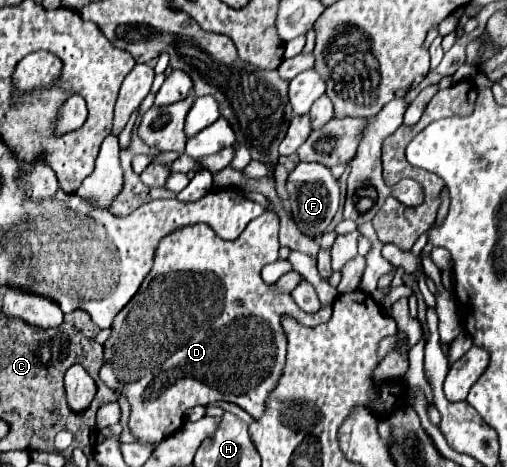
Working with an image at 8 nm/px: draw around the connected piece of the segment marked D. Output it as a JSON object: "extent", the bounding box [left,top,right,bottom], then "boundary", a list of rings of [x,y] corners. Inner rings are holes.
{"extent":[100,212,332,444],"boundary":[[[264,212],[262,216],[258,216],[256,220],[252,220],[246,230],[232,242],[228,240],[222,240],[220,236],[216,236],[212,232],[212,228],[208,228],[206,224],[194,224],[194,226],[186,226],[186,228],[180,228],[172,234],[168,234],[158,250],[156,250],[156,256],[154,256],[154,266],[152,266],[152,272],[146,276],[146,280],[142,282],[138,294],[130,300],[130,304],[126,304],[126,308],[116,316],[114,324],[112,324],[112,336],[108,338],[108,342],[104,344],[104,366],[100,370],[100,378],[102,382],[106,382],[106,386],[110,386],[112,390],[124,394],[128,400],[130,400],[130,406],[132,406],[132,416],[130,416],[130,430],[132,434],[140,440],[140,442],[154,442],[158,444],[164,436],[170,436],[170,432],[176,432],[180,426],[182,426],[182,412],[190,406],[208,406],[210,402],[218,402],[218,400],[224,400],[224,402],[232,402],[236,406],[240,406],[242,410],[246,410],[252,418],[260,418],[264,414],[264,400],[268,398],[268,394],[272,392],[272,388],[276,386],[280,374],[282,374],[282,368],[284,368],[284,358],[286,358],[286,334],[284,330],[280,328],[280,316],[282,314],[288,314],[292,318],[296,318],[300,324],[304,326],[318,326],[318,324],[324,324],[330,320],[332,316],[332,304],[328,306],[322,306],[320,312],[316,314],[306,314],[298,308],[298,304],[294,302],[294,298],[290,294],[284,294],[280,292],[274,284],[266,284],[262,278],[260,278],[260,270],[262,266],[270,264],[270,262],[276,262],[278,260],[278,250],[280,250],[280,244],[278,244],[278,216],[274,212]]]}

